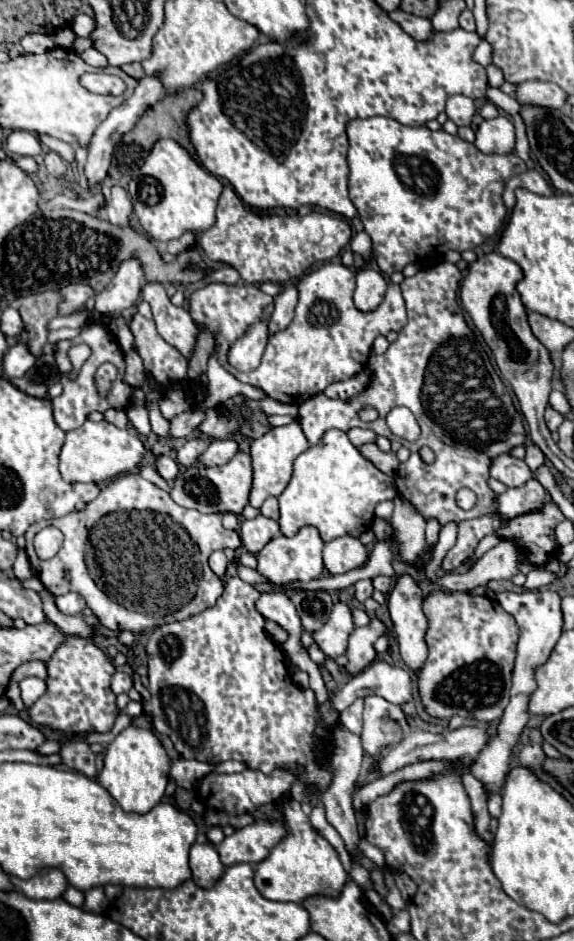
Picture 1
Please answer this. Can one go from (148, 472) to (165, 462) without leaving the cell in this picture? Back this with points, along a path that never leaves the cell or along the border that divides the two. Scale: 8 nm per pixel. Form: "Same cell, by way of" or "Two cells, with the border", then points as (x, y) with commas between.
Two cells, with the border (155, 467), (157, 473), (159, 473), (159, 475), (161, 475), (161, 477), (163, 477), (165, 481), (171, 483)

